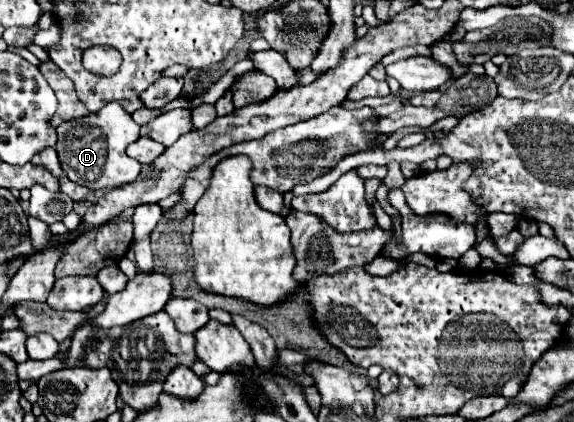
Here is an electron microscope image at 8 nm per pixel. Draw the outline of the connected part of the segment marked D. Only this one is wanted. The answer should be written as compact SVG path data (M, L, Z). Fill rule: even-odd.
M110 102L100 112L90 114L88 118L78 118L66 122L64 126L58 126L56 152L64 174L72 182L90 190L118 188L134 182L140 176L142 164L126 154L126 146L136 142L138 138L140 138L140 126L118 102Z

